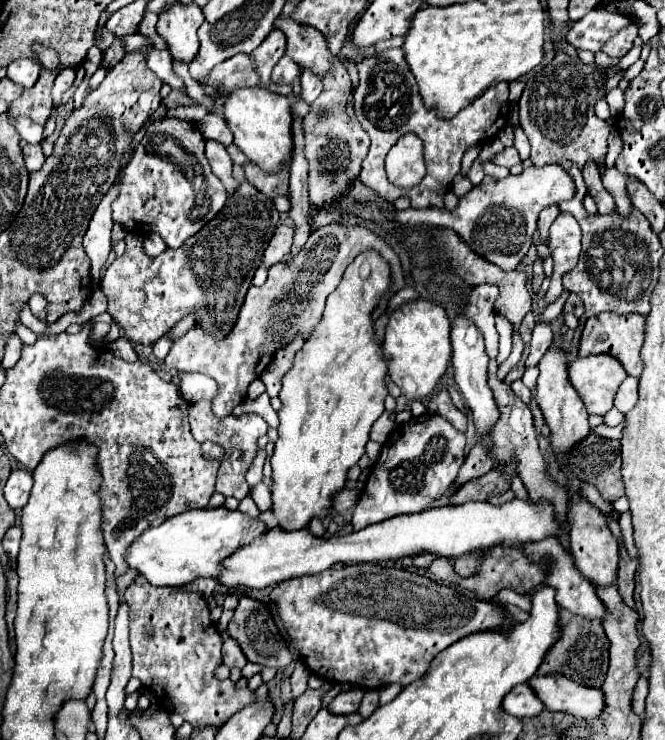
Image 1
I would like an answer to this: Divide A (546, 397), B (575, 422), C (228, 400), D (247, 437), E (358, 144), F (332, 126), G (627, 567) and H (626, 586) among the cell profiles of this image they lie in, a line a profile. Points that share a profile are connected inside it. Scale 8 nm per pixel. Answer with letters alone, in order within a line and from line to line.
A B
C
D
E F
G H

